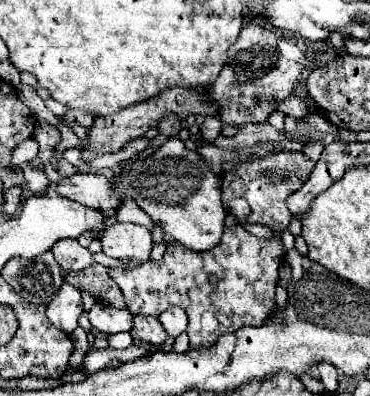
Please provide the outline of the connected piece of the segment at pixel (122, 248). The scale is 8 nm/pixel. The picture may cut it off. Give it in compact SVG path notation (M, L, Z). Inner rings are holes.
M115 222L101 234L103 254L111 258L129 258L147 262L153 250L151 232L141 224Z

